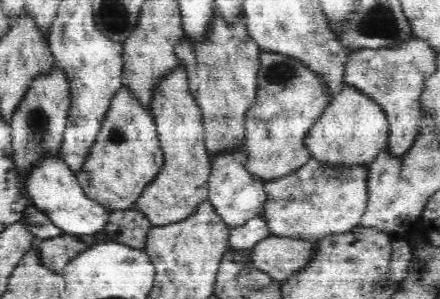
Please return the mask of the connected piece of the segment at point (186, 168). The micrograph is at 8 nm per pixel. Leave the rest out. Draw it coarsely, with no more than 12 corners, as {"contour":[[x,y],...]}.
{"contour":[[185,63],[152,88],[163,167],[134,209],[151,226],[208,199],[211,155]]}

